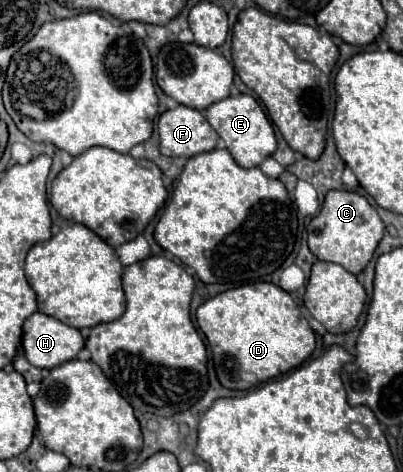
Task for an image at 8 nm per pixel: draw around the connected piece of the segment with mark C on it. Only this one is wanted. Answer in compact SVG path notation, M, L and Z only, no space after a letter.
M329 190L321 212L307 228L311 252L319 260L341 264L351 274L359 274L369 264L379 240L383 238L383 232L385 226L377 210L367 202L367 198L349 190Z

